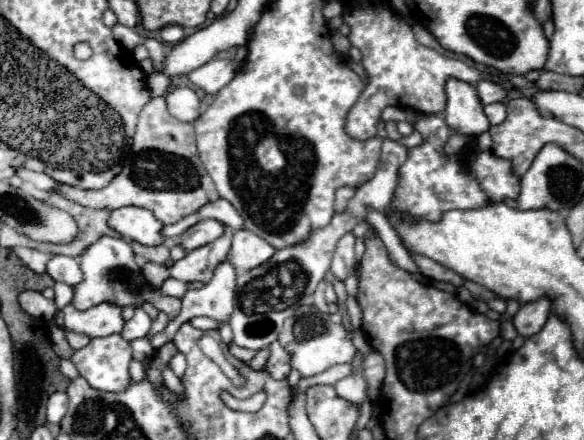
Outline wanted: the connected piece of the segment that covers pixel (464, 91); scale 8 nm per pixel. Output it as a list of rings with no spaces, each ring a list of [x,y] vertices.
[[[452,78],[446,82],[446,94],[448,106],[444,110],[444,122],[454,134],[480,136],[490,128],[472,84]]]

